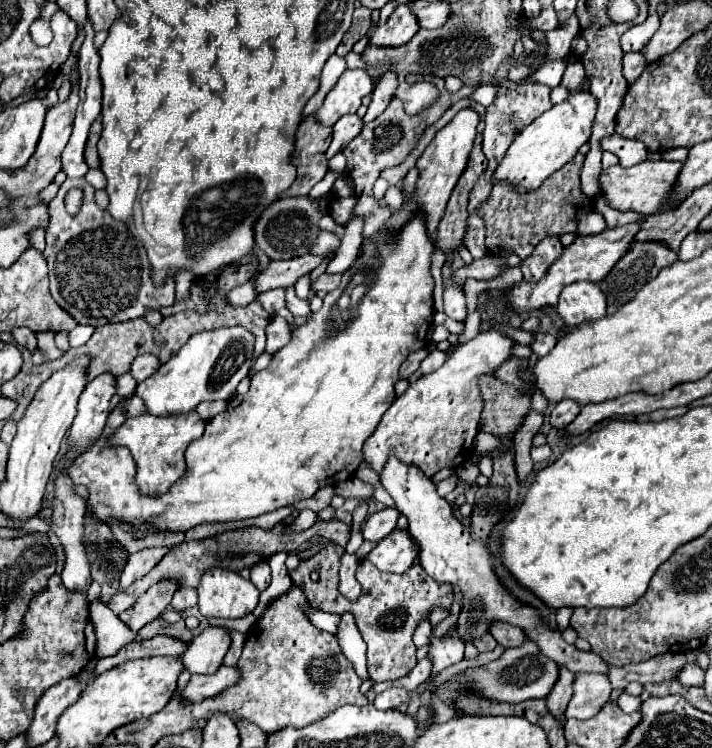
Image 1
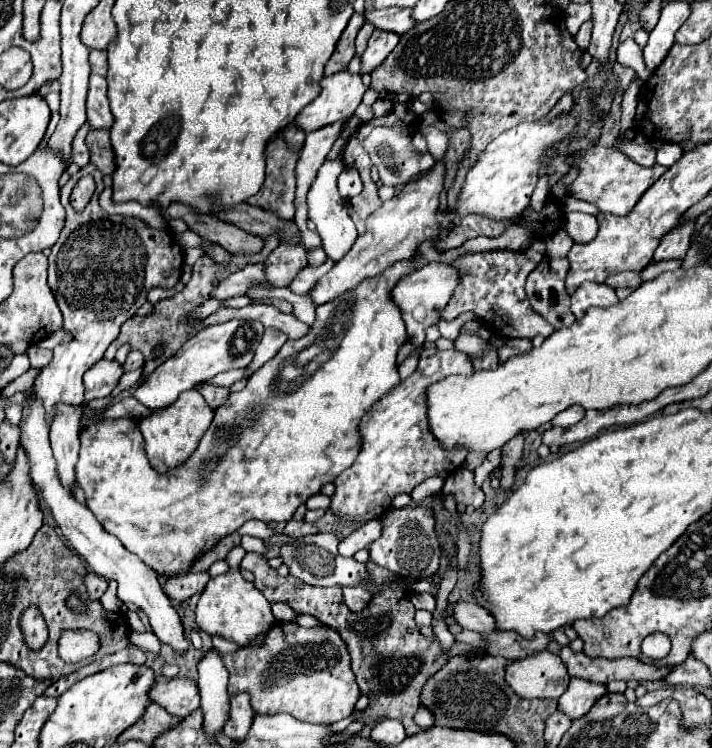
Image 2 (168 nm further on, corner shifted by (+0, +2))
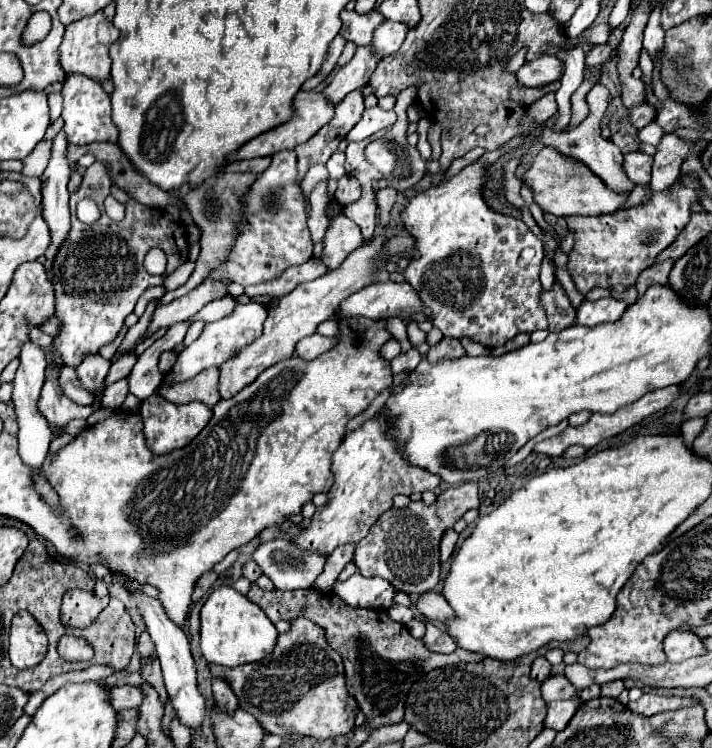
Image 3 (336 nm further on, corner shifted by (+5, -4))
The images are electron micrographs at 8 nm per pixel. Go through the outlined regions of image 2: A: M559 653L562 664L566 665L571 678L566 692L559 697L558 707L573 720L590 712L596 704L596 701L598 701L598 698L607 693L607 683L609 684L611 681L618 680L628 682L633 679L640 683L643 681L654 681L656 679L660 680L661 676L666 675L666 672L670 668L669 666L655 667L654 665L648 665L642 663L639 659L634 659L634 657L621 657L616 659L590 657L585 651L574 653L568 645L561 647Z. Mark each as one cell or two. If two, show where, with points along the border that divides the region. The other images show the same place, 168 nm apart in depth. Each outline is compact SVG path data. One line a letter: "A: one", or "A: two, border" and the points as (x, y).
A: two, border (571, 678), (577, 676), (605, 684)

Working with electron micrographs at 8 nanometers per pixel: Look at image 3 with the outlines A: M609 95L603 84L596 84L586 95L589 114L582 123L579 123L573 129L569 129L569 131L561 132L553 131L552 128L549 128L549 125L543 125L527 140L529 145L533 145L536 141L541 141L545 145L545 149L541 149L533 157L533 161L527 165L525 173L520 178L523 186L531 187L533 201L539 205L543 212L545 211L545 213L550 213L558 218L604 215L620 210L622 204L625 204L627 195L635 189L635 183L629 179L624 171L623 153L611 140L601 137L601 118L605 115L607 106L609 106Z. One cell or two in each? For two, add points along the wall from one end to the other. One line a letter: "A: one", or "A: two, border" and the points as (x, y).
A: two, border (545, 147), (549, 146), (564, 156), (578, 159), (611, 190), (620, 191), (626, 195)

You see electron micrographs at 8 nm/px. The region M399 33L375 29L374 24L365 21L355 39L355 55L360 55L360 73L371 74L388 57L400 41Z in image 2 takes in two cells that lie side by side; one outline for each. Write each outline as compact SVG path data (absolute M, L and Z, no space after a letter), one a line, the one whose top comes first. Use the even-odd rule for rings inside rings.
M365 21L363 27L360 28L360 31L358 31L355 39L355 55L362 56L362 53L366 50L366 46L368 45L368 41L374 30L374 24L370 23L370 21Z
M375 29L370 36L366 50L362 53L360 73L371 74L388 57L388 54L396 48L400 38L399 33Z

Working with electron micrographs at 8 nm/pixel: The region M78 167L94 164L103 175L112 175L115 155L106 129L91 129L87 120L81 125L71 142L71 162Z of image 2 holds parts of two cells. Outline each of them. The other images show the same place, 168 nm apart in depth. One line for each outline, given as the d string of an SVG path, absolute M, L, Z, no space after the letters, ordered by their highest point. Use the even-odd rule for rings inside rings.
M87 120L81 125L77 133L75 133L74 140L71 142L71 162L78 167L85 167L90 163L89 149L86 145L86 137L91 130L89 121Z
M91 129L86 137L90 163L103 175L112 175L115 168L115 155L110 143L110 132L106 129Z

